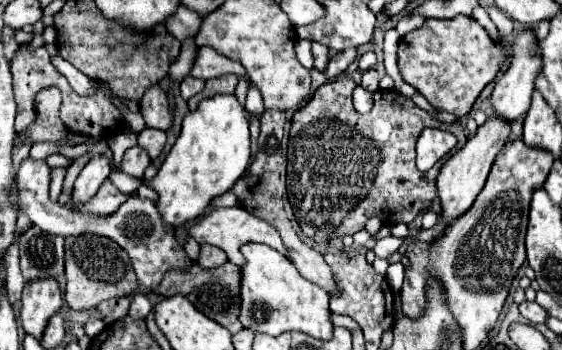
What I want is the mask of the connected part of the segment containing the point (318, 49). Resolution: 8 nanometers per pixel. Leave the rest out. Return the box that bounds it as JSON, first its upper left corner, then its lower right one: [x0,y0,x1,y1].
[312,43,330,73]

